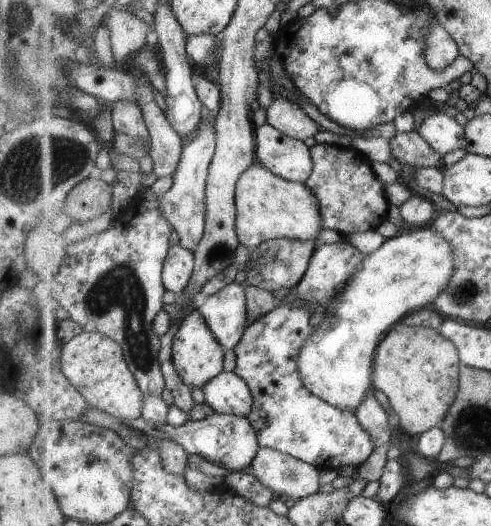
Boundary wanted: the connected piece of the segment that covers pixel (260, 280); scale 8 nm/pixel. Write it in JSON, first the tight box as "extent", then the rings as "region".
{"extent":[246,238,319,292],"region":[[[277,238],[262,243],[258,247],[262,251],[262,257],[256,261],[254,267],[250,267],[247,271],[246,283],[270,292],[280,291],[280,289],[294,289],[298,283],[301,283],[302,277],[308,271],[310,261],[319,244],[314,239],[301,241],[289,238]]]}

